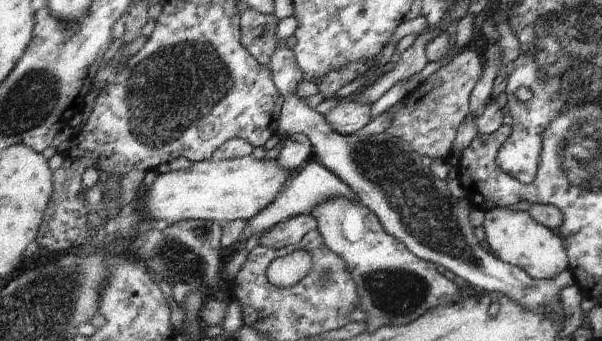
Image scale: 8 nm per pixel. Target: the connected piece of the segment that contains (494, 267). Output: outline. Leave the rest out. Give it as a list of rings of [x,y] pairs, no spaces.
[[[294,17],[279,20],[277,32],[280,43],[268,66],[282,97],[285,97],[276,134],[288,134],[288,137],[297,133],[306,134],[313,143],[314,158],[347,183],[359,201],[381,219],[386,231],[402,240],[420,259],[444,267],[446,271],[458,275],[462,281],[482,291],[505,295],[510,301],[528,308],[534,314],[544,312],[562,324],[564,314],[558,291],[574,284],[572,274],[567,269],[559,271],[553,278],[540,280],[531,278],[519,267],[500,261],[482,249],[474,237],[473,227],[468,222],[468,211],[472,208],[469,200],[464,196],[454,198],[446,186],[446,180],[434,178],[432,169],[424,165],[422,156],[412,148],[411,143],[386,131],[373,135],[372,138],[338,133],[322,114],[308,105],[307,98],[296,95],[300,81],[304,80],[302,68],[291,45],[298,24]]]

